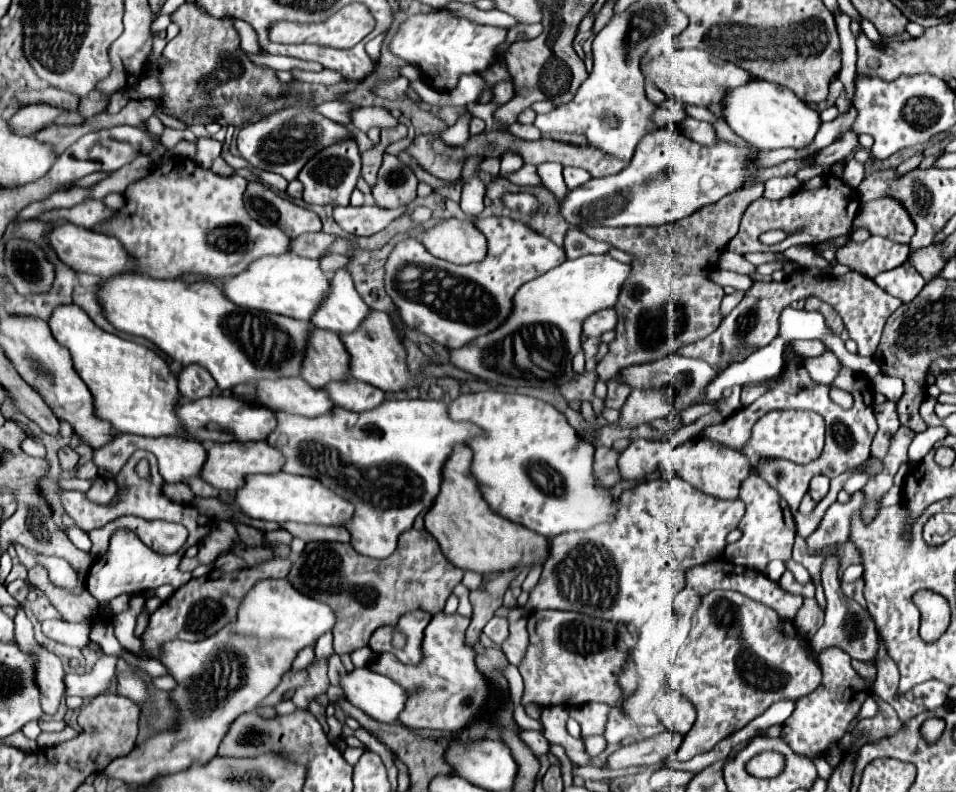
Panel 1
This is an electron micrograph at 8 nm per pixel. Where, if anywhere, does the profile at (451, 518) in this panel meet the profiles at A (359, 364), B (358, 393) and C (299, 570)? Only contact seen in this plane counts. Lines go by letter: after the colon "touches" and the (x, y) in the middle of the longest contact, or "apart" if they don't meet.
A: apart
B: apart
C: touches (441, 551)

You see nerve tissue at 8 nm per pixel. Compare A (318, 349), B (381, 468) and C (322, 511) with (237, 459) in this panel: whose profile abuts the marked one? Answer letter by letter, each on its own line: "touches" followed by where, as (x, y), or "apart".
A: apart
B: touches (278, 450)
C: touches (256, 474)

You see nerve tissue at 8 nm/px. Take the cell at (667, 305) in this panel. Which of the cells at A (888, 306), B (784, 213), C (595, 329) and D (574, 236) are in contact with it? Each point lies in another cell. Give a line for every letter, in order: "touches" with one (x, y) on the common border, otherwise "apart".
A: touches (703, 337)
B: touches (740, 220)
C: touches (617, 316)
D: touches (596, 239)

